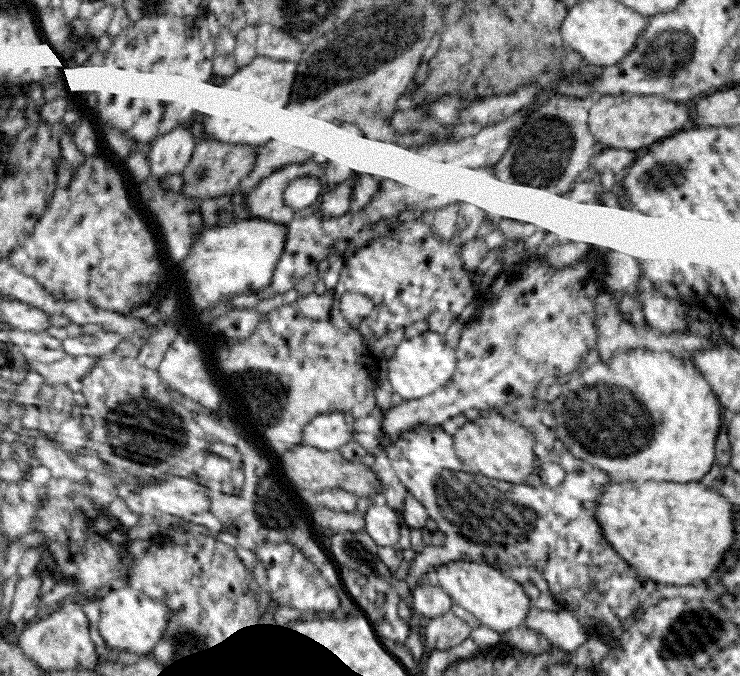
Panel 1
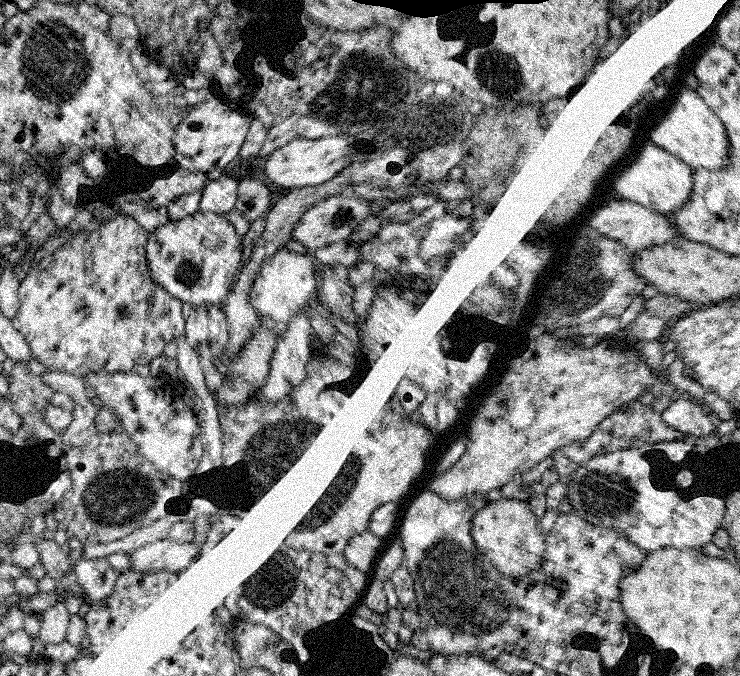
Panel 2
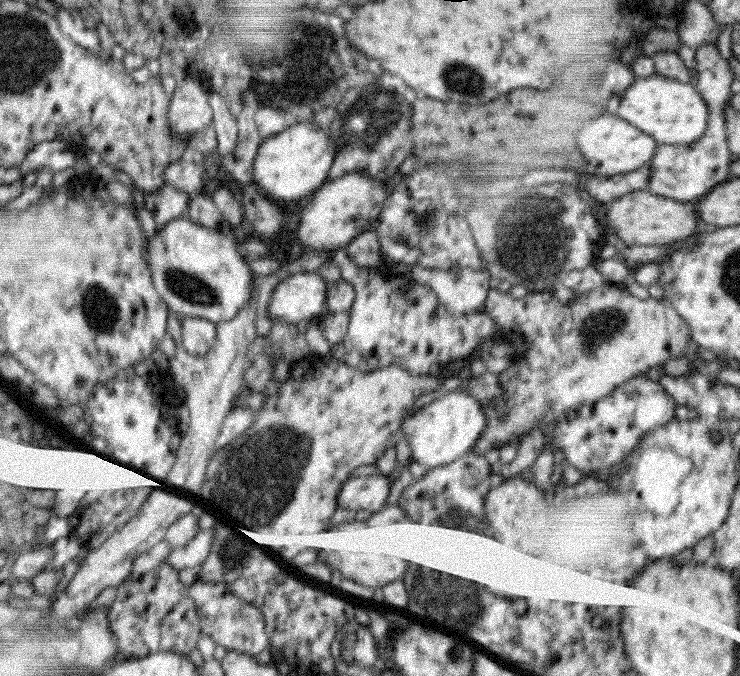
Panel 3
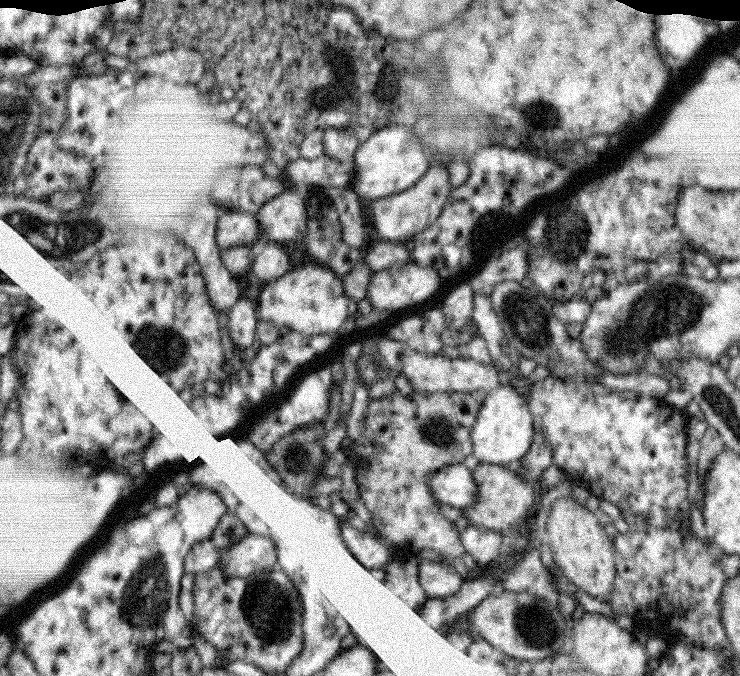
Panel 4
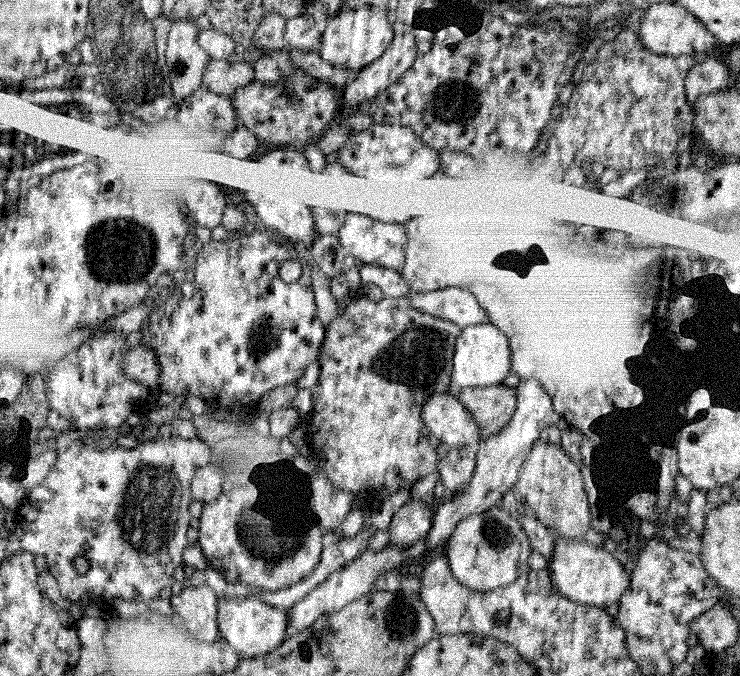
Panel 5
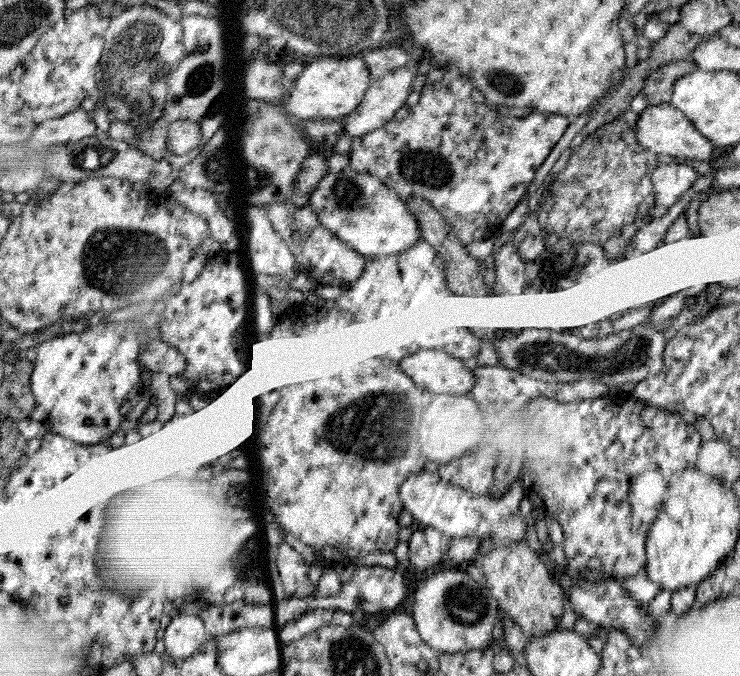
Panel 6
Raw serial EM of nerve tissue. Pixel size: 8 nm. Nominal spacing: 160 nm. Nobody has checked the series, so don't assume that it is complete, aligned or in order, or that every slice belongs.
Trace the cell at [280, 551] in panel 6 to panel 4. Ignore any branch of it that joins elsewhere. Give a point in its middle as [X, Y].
[373, 554]

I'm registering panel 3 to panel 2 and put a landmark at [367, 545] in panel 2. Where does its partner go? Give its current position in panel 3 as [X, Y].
[321, 527]

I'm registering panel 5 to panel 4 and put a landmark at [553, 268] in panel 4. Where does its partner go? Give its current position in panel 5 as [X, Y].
[536, 169]

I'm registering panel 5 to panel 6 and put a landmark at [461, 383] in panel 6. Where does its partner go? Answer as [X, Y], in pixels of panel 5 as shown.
[495, 319]

